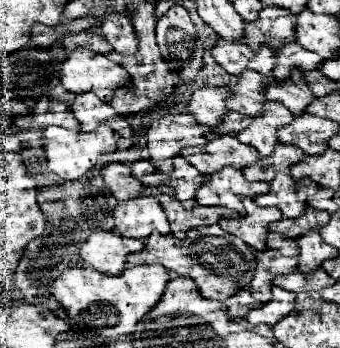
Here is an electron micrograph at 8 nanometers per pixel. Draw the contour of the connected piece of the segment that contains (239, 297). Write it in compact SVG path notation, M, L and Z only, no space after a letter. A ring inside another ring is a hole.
M241 288L239 292L235 292L223 304L227 306L227 316L229 318L243 318L253 306L259 306L259 302L253 300L253 296L249 294L247 288Z

